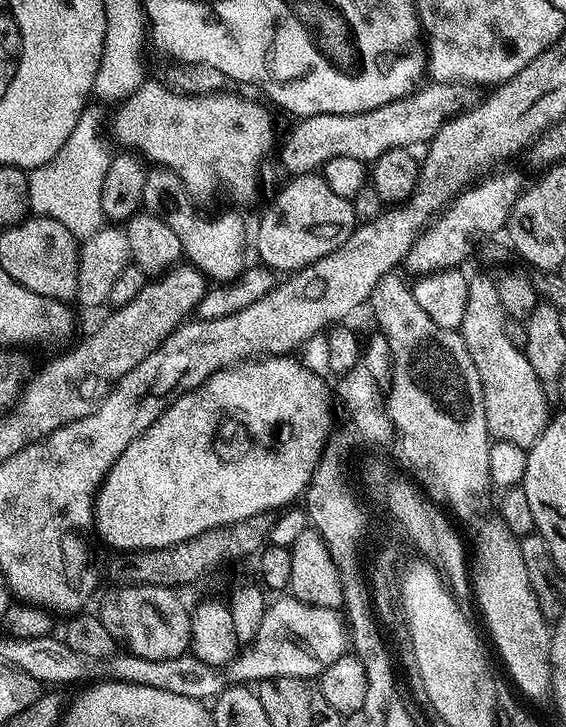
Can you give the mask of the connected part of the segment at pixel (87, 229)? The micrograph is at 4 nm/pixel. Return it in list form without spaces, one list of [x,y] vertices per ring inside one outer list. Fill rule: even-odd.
[[[85,107],[74,130],[70,130],[70,138],[62,142],[62,150],[58,150],[58,154],[54,154],[54,158],[50,158],[42,166],[27,173],[29,209],[35,215],[54,218],[54,222],[66,226],[66,230],[70,230],[70,234],[74,234],[80,242],[98,234],[98,230],[106,224],[102,214],[102,182],[106,179],[110,152],[104,149],[104,142],[100,138],[100,112],[92,107]]]

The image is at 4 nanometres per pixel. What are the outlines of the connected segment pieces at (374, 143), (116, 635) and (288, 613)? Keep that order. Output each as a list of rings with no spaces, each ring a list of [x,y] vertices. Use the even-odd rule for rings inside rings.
[[[438,80],[425,83],[409,96],[386,102],[386,106],[378,106],[374,110],[358,114],[318,114],[297,119],[292,134],[285,142],[283,139],[279,149],[280,160],[288,174],[307,176],[323,169],[330,158],[345,156],[371,162],[386,154],[386,150],[411,149],[412,144],[427,145],[428,141],[436,137],[438,130],[442,130],[445,120],[451,120],[477,104],[476,91],[478,88],[474,83]]]
[[[131,584],[110,590],[102,600],[98,615],[106,630],[129,653],[160,660],[181,656],[189,649],[192,642],[192,617],[175,589]]]
[[[291,594],[281,595],[264,609],[262,626],[244,651],[228,666],[226,675],[236,686],[248,686],[253,682],[293,676],[294,678],[319,678],[326,666],[338,662],[349,651],[350,637],[346,620],[335,608],[310,606]]]

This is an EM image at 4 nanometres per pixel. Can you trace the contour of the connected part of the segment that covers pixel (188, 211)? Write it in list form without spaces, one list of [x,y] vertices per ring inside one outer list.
[[[156,166],[149,169],[145,176],[146,183],[142,190],[143,209],[153,214],[162,210],[164,220],[182,245],[183,257],[187,263],[213,283],[225,284],[235,280],[244,271],[247,263],[244,252],[246,220],[238,213],[241,211],[229,208],[230,210],[218,218],[206,218],[197,212],[197,205],[173,171]]]

